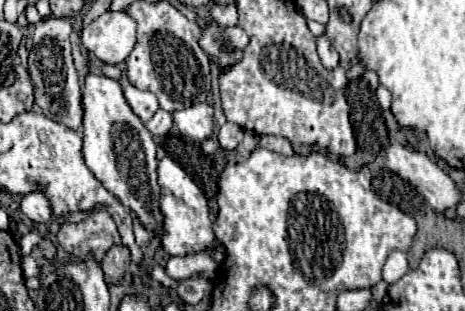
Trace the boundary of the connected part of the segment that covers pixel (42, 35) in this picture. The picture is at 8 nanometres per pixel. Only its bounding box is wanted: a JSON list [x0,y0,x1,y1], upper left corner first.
[28,18,82,130]

